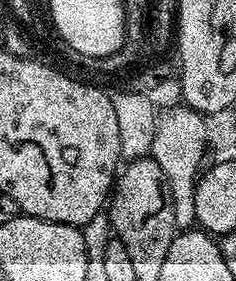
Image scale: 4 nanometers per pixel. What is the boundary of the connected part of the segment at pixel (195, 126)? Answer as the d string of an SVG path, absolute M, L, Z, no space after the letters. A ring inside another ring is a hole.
M178 104L158 114L150 156L161 165L173 197L176 230L190 230L195 224L195 186L201 173L207 145L206 118L186 104Z

